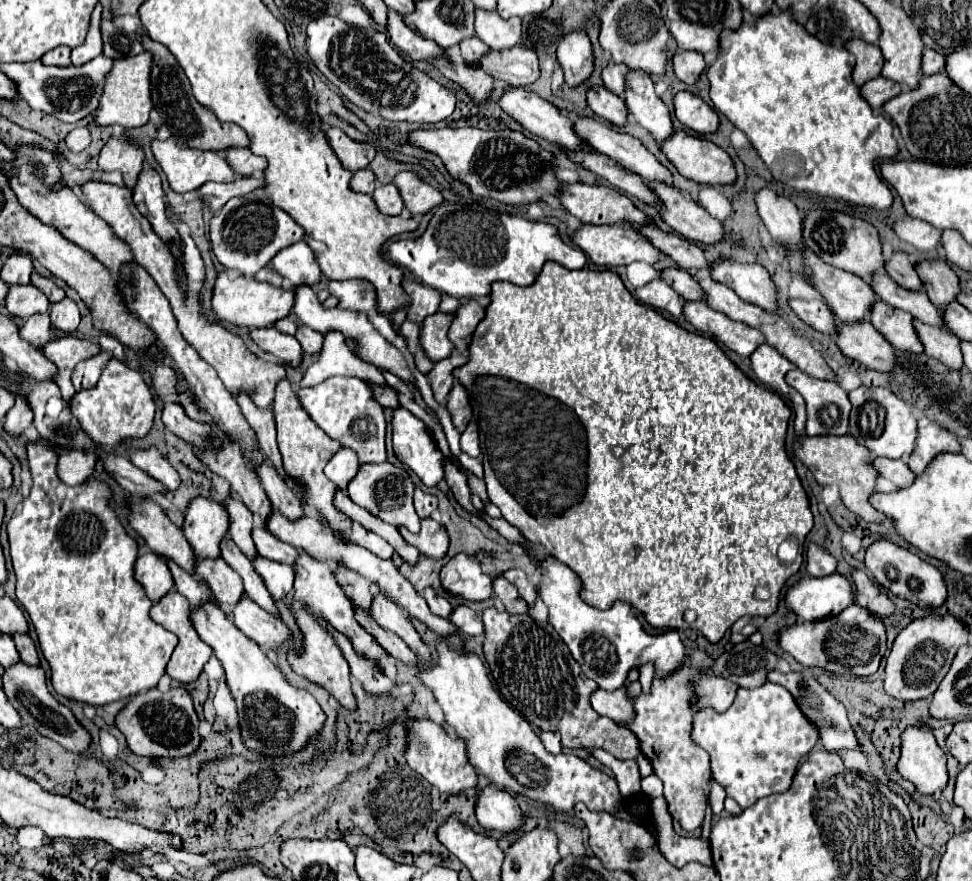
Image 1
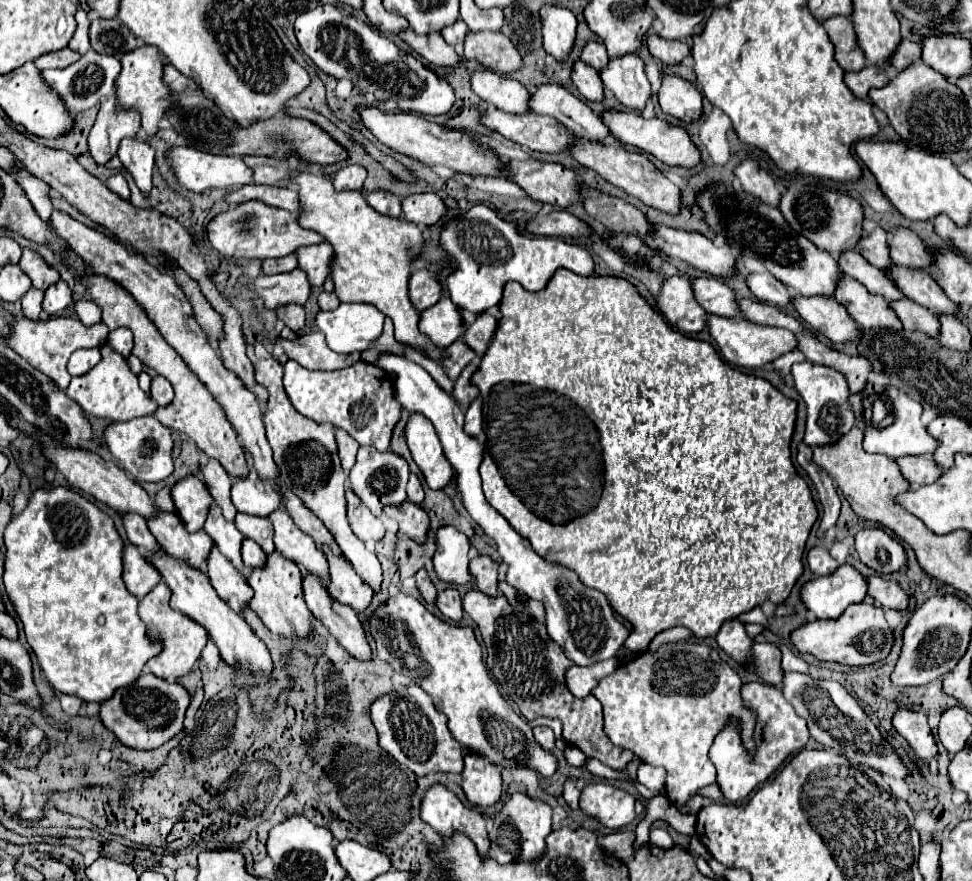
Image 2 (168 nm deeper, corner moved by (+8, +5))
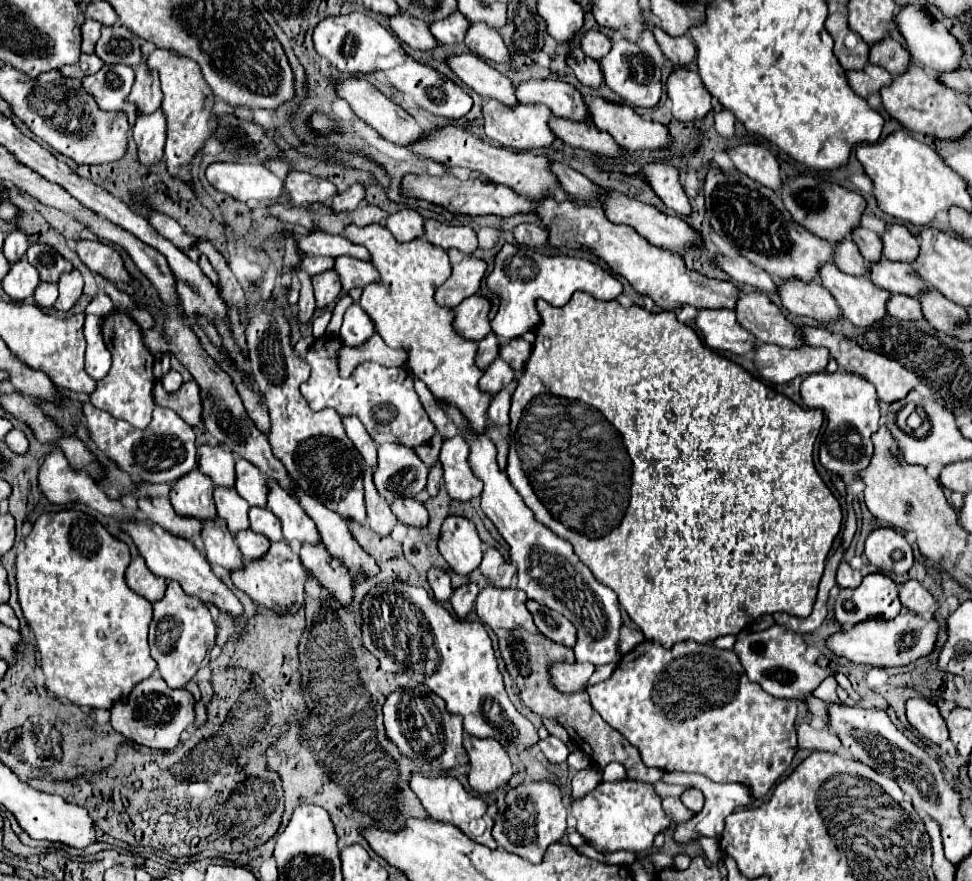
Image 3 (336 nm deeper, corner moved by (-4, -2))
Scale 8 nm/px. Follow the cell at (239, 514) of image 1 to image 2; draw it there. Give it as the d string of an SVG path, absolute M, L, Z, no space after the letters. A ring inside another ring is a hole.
M209 460L209 464L201 468L201 474L203 474L203 482L207 484L215 504L219 504L219 508L223 510L225 520L233 522L237 510L233 508L233 502L231 502L231 496L229 496L229 488L233 484L231 476L223 470L221 464L217 464L217 460Z

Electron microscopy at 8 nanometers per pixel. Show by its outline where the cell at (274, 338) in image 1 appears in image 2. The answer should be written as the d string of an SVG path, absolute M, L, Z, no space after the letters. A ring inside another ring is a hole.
M321 332L299 334L295 340L285 340L279 336L277 342L283 346L289 358L297 360L303 368L309 370L337 370L337 368L353 366L359 360L357 352L355 354L333 352L327 346L325 336L321 336Z

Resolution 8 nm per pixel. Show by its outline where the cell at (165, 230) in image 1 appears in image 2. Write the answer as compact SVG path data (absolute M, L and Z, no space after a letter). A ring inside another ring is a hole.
M137 136L133 140L123 140L119 146L119 160L129 170L129 174L133 176L143 196L149 196L153 188L151 184L153 156L155 156L155 150L143 140L143 136Z

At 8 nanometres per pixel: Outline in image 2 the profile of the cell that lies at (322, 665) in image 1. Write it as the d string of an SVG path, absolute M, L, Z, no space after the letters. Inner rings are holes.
M279 552L269 554L265 568L255 568L251 576L247 578L249 586L255 590L255 596L249 602L249 608L261 616L265 626L273 632L279 634L287 640L297 638L311 638L313 634L313 614L309 612L305 600L303 600L303 576L297 564L291 560L285 560Z

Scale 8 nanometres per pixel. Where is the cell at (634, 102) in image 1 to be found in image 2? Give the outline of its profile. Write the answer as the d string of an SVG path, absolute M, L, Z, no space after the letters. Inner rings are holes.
M625 54L611 58L609 66L599 72L605 90L611 90L615 98L629 110L643 110L651 98L651 84L643 70L643 60L637 54Z

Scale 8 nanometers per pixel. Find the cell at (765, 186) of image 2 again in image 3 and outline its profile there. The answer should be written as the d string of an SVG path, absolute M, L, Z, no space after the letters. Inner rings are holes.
M741 143L733 149L727 149L727 155L731 157L733 165L753 181L773 191L781 189L783 181L779 175L779 163L767 147L755 143Z

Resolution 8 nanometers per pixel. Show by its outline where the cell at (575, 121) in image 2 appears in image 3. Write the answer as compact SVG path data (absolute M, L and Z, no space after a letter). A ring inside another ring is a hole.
M529 79L515 87L519 103L543 103L555 117L589 121L589 113L583 103L583 95L561 79Z

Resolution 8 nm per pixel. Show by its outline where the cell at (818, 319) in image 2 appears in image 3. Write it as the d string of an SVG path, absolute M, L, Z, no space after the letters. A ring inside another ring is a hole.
M783 279L777 283L777 293L783 307L797 317L803 315L825 323L839 317L833 295L817 281L805 283L801 279Z

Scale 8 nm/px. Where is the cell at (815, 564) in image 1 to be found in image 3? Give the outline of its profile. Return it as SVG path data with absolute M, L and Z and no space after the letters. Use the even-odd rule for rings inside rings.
M841 561L837 569L837 585L843 589L855 589L857 585L861 585L861 581L863 581L861 571L855 571L845 561Z

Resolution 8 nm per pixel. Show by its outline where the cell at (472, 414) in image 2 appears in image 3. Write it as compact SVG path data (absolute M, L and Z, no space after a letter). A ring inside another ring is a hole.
M507 389L499 391L489 407L489 419L497 427L509 425L509 405L511 405L511 393Z

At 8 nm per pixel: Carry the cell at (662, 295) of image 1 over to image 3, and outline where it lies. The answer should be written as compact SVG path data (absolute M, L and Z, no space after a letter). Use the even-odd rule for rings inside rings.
M703 309L697 315L697 327L705 343L715 351L731 351L735 355L753 353L757 337L739 325L735 311L729 309Z

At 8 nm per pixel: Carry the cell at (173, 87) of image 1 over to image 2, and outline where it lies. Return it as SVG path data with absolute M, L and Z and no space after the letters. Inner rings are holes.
M165 64L163 68L163 80L171 88L173 96L173 106L165 112L167 122L171 128L179 134L177 144L185 144L203 152L211 154L223 154L223 156L289 156L297 154L307 162L321 164L321 166L333 166L339 162L347 160L347 150L335 142L323 128L317 124L305 120L305 118L295 118L295 116L275 116L273 120L257 122L249 128L241 128L239 124L227 120L223 112L207 98L203 98L201 88L189 78L185 78L177 68L171 64Z

